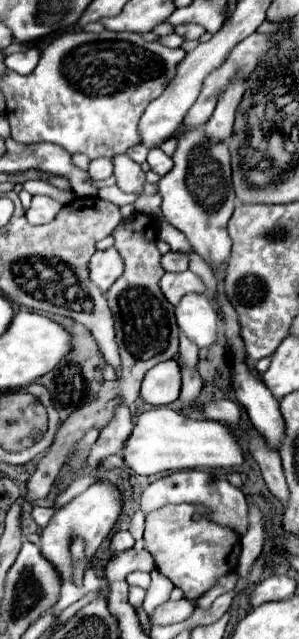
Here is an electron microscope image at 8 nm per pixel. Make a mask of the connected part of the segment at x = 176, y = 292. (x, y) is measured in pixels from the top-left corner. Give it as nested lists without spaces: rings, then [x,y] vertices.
[[[190,270],[180,272],[180,274],[168,274],[166,272],[160,280],[160,288],[162,288],[162,294],[166,296],[166,300],[174,306],[180,302],[180,298],[184,294],[190,294],[190,292],[202,294],[202,292],[206,292],[202,280]]]

